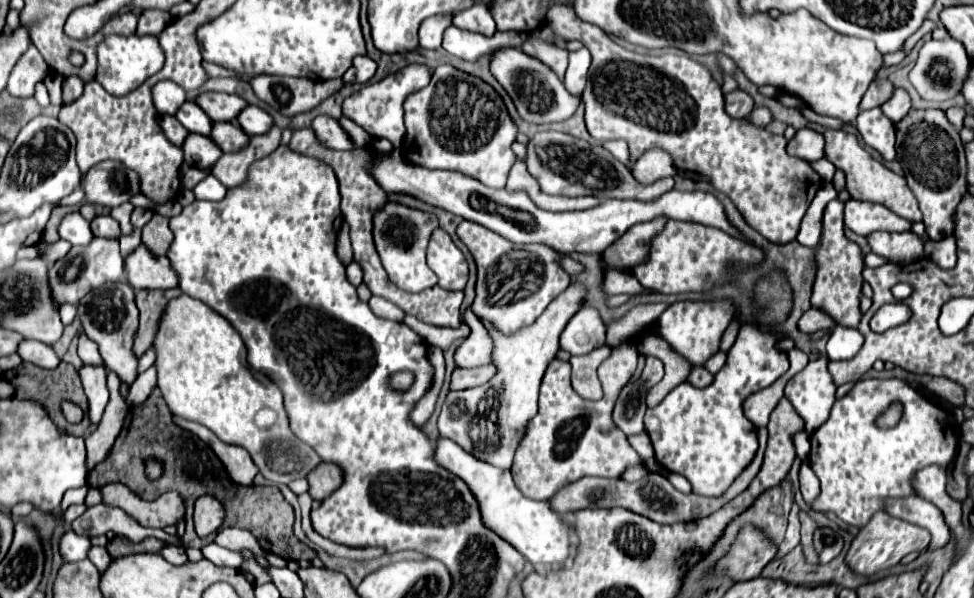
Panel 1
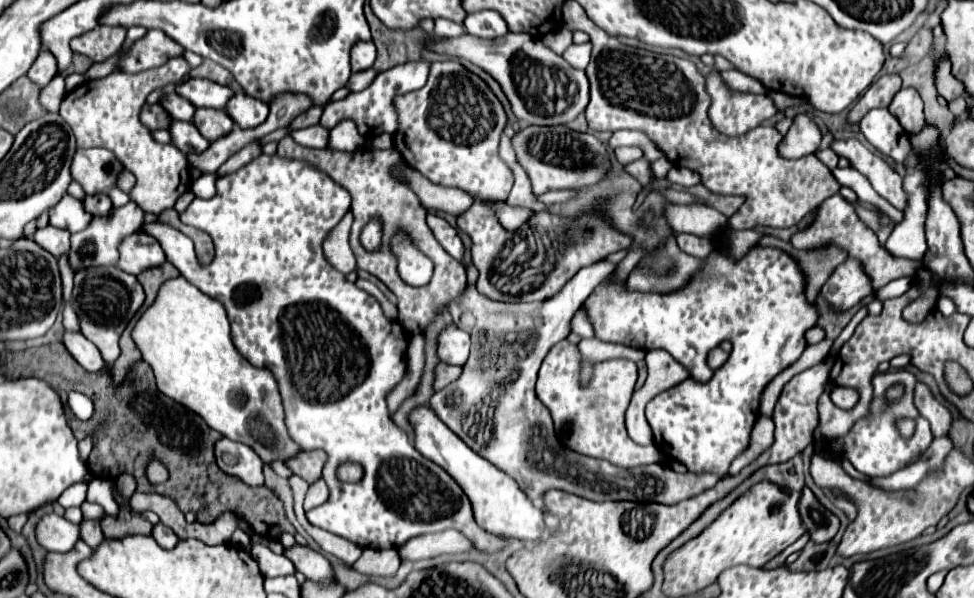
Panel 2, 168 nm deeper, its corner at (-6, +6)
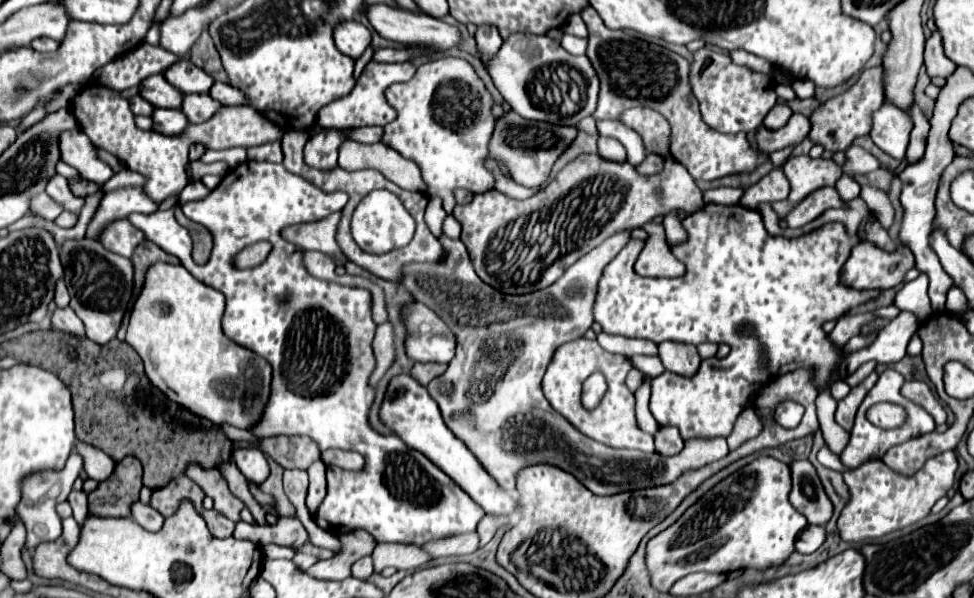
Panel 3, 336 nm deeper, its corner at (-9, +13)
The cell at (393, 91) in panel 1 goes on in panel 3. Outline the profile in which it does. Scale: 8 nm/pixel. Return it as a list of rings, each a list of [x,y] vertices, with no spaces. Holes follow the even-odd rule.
[[[369,62],[357,80],[355,88],[319,110],[317,124],[321,128],[359,128],[359,126],[387,126],[395,120],[397,112],[385,100],[385,88],[393,82],[409,82],[415,76],[417,68],[411,62],[401,64],[373,64]]]

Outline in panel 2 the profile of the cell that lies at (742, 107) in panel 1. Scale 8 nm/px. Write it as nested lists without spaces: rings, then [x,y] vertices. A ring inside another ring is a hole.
[[[730,69],[730,71],[722,71],[722,79],[726,81],[726,85],[734,91],[750,91],[750,93],[768,93],[768,89],[758,83],[756,79],[752,79],[750,75],[742,73],[742,71],[736,71],[736,69]]]

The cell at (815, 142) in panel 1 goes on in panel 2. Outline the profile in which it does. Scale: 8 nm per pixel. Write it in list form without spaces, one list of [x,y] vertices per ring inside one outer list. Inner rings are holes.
[[[800,113],[792,119],[792,127],[788,129],[782,143],[778,145],[778,153],[784,159],[800,159],[804,155],[816,153],[820,139],[822,139],[822,135],[820,135],[820,129],[816,127],[816,123],[812,119],[808,119],[804,113]]]

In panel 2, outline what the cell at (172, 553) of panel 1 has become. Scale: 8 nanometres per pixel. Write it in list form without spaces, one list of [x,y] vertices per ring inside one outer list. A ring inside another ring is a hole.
[[[158,523],[158,525],[154,525],[154,535],[152,535],[158,543],[160,543],[160,547],[164,547],[164,549],[172,549],[176,543],[178,543],[178,537],[174,535],[174,531],[172,529],[168,529],[166,525],[162,525],[162,523]]]

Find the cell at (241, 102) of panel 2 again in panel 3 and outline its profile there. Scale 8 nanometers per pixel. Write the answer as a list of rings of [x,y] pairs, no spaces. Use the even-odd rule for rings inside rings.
[[[217,82],[217,84],[213,84],[209,94],[215,100],[219,100],[223,106],[249,106],[249,98],[239,88],[235,88],[231,84]]]

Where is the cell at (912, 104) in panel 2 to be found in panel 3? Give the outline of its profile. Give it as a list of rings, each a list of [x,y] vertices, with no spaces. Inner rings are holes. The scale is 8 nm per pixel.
[[[917,102],[911,104],[911,108],[907,110],[907,114],[913,120],[913,130],[911,130],[911,142],[907,148],[907,160],[909,162],[917,162],[923,152],[925,152],[925,144],[927,144],[927,136],[929,136],[929,118],[923,114],[923,110],[917,106]]]

